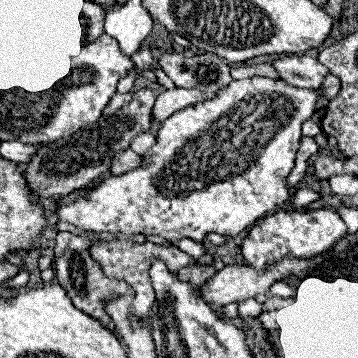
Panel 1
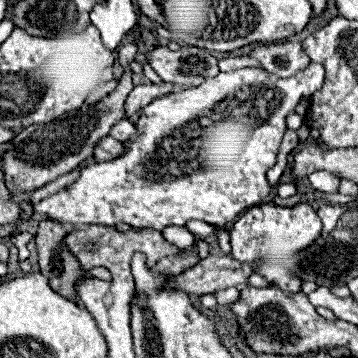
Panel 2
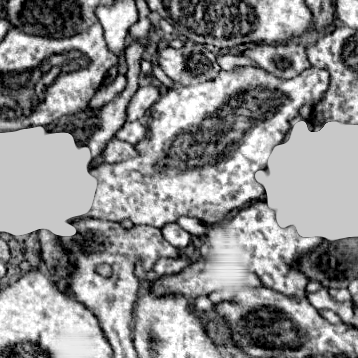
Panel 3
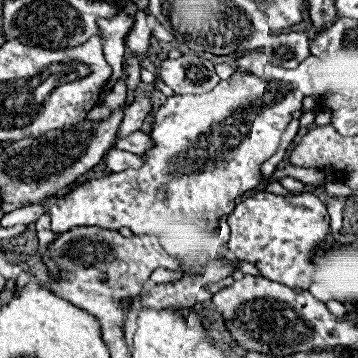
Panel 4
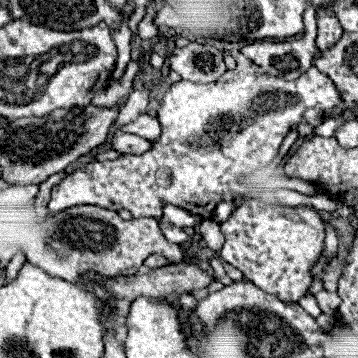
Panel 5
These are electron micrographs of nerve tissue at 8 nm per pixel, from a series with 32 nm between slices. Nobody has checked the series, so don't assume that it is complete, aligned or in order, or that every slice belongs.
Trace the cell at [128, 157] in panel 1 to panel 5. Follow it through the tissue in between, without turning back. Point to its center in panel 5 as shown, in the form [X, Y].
[122, 143]

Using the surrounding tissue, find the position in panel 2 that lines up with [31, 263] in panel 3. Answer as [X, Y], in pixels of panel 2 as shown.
[31, 266]

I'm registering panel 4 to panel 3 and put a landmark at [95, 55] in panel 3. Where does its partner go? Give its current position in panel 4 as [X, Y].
[93, 64]

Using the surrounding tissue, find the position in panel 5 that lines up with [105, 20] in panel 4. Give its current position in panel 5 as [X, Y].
[115, 2]

